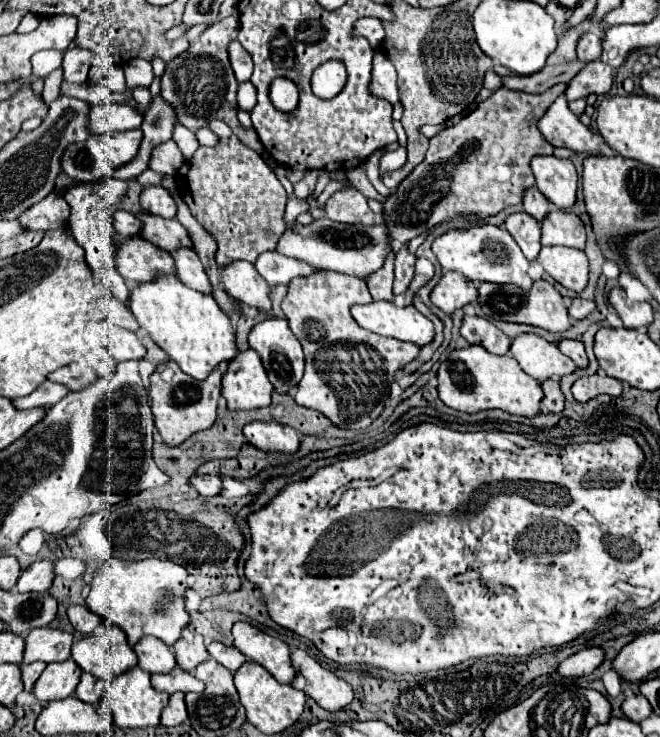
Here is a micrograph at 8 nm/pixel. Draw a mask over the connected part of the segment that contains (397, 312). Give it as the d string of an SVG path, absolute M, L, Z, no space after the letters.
M375 300L371 304L351 306L351 316L365 330L381 336L407 340L423 346L433 340L433 324L413 304L397 308L393 302Z

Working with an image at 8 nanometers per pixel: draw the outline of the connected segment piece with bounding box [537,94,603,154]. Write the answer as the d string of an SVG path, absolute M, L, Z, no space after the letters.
M563 94L547 108L537 122L537 128L555 146L567 146L585 154L599 154L599 144L603 138L581 124L581 120L567 106Z

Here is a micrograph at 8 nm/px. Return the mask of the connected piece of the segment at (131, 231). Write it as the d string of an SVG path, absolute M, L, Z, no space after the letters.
M115 210L113 224L115 224L115 230L119 234L123 234L125 238L137 236L139 234L139 228L141 228L141 224L135 220L135 216L131 212L125 212L125 210Z

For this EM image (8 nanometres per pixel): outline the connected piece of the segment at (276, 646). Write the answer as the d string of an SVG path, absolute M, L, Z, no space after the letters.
M237 622L233 626L233 638L235 648L243 652L249 660L261 664L277 682L289 684L293 680L295 670L289 658L291 652L283 640L261 632L249 622Z

